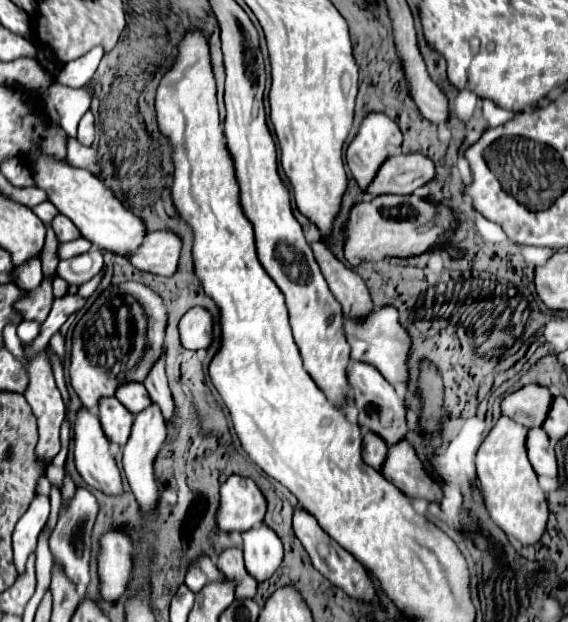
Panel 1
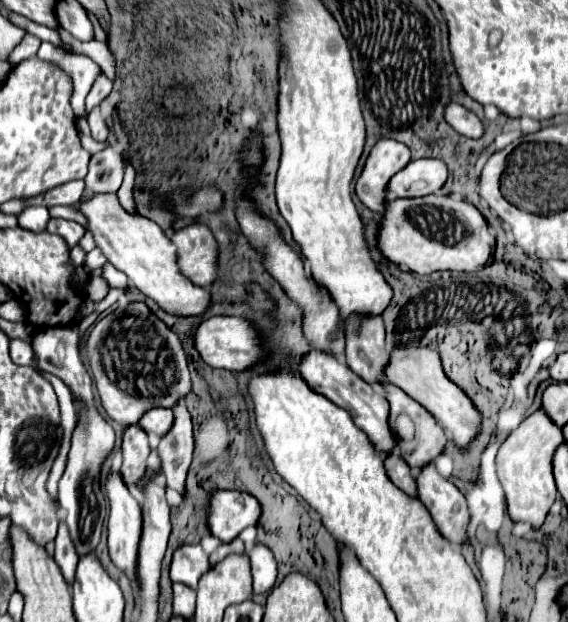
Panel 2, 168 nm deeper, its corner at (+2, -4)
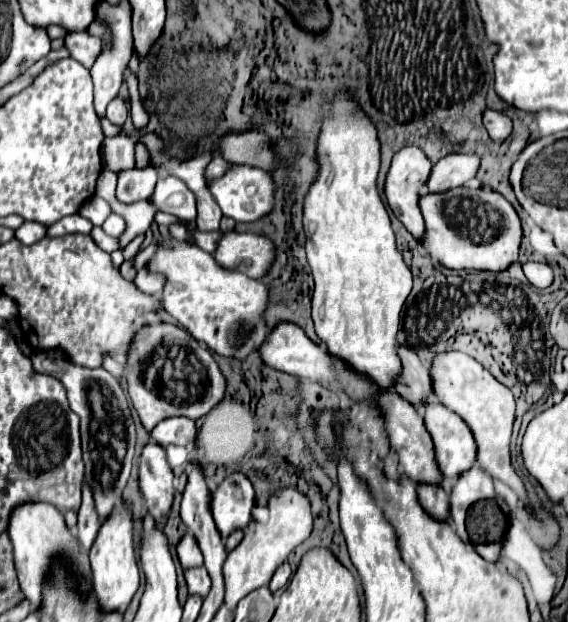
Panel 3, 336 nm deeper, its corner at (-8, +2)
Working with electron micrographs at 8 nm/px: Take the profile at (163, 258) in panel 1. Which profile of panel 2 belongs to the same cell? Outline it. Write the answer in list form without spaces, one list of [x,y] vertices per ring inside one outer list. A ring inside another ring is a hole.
[[[190,225],[172,233],[172,241],[178,247],[178,267],[194,285],[210,285],[218,275],[218,243],[206,225]]]

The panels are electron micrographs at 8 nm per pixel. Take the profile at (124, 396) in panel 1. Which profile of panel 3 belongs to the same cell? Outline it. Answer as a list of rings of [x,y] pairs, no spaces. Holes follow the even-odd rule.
[[[168,417],[152,429],[152,441],[158,445],[188,445],[196,439],[196,425],[188,417]]]

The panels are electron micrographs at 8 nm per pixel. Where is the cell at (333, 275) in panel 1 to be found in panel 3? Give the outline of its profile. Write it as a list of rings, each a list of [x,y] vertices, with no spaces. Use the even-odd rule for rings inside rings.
[[[398,347],[398,357],[402,363],[402,369],[396,377],[394,389],[410,403],[418,405],[424,403],[426,395],[430,393],[430,375],[428,365],[420,363],[418,355],[408,347]]]

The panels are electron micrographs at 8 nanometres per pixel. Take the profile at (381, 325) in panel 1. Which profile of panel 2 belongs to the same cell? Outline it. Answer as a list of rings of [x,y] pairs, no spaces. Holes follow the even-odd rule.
[[[402,347],[394,349],[390,353],[390,363],[386,369],[386,379],[400,387],[406,395],[410,395],[414,401],[418,401],[422,407],[426,407],[438,423],[446,429],[448,437],[458,449],[466,449],[480,433],[482,427],[482,413],[472,403],[472,399],[464,393],[462,387],[458,387],[444,371],[440,353],[424,347]]]

